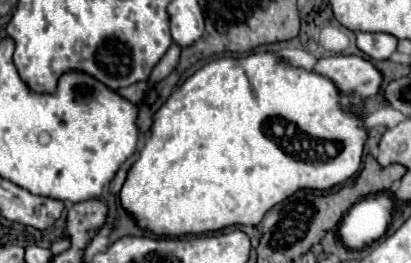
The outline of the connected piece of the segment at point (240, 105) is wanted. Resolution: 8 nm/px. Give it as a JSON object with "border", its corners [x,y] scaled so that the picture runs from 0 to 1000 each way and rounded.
{"border":[[[633,194],[633,202],[613,202],[603,217],[584,217],[584,224],[569,224],[569,217],[521,224],[516,240],[482,262],[467,293],[457,293],[404,376],[404,392],[375,430],[365,521],[350,536],[326,627],[311,643],[307,688],[287,734],[292,779],[336,848],[336,863],[370,878],[375,894],[438,901],[438,894],[491,894],[506,878],[535,878],[545,863],[569,863],[569,856],[623,863],[667,779],[696,764],[701,749],[710,749],[710,734],[720,734],[730,719],[793,726],[793,719],[808,719],[813,703],[827,703],[866,665],[866,650],[876,643],[876,620],[881,620],[881,574],[886,574],[886,544],[895,529],[895,483],[891,483],[881,437],[852,422],[852,414],[837,414],[827,399],[827,384],[832,384],[832,354],[827,354],[827,338],[818,338],[818,323],[808,323],[808,308],[798,308],[798,293],[745,270],[735,255],[715,255],[667,194]]]}

